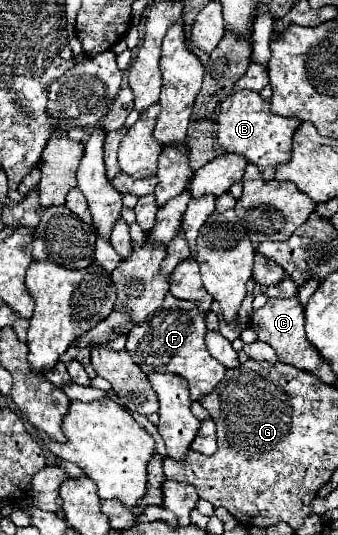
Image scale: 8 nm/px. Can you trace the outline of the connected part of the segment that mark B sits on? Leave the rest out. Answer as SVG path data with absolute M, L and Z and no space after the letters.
M240 90L228 96L220 104L218 114L218 142L220 148L228 154L238 154L246 158L250 164L256 164L262 178L270 182L274 178L274 166L284 164L290 160L292 154L292 136L298 128L300 120L296 118L282 118L270 112L270 102L266 102L260 94L250 90Z

